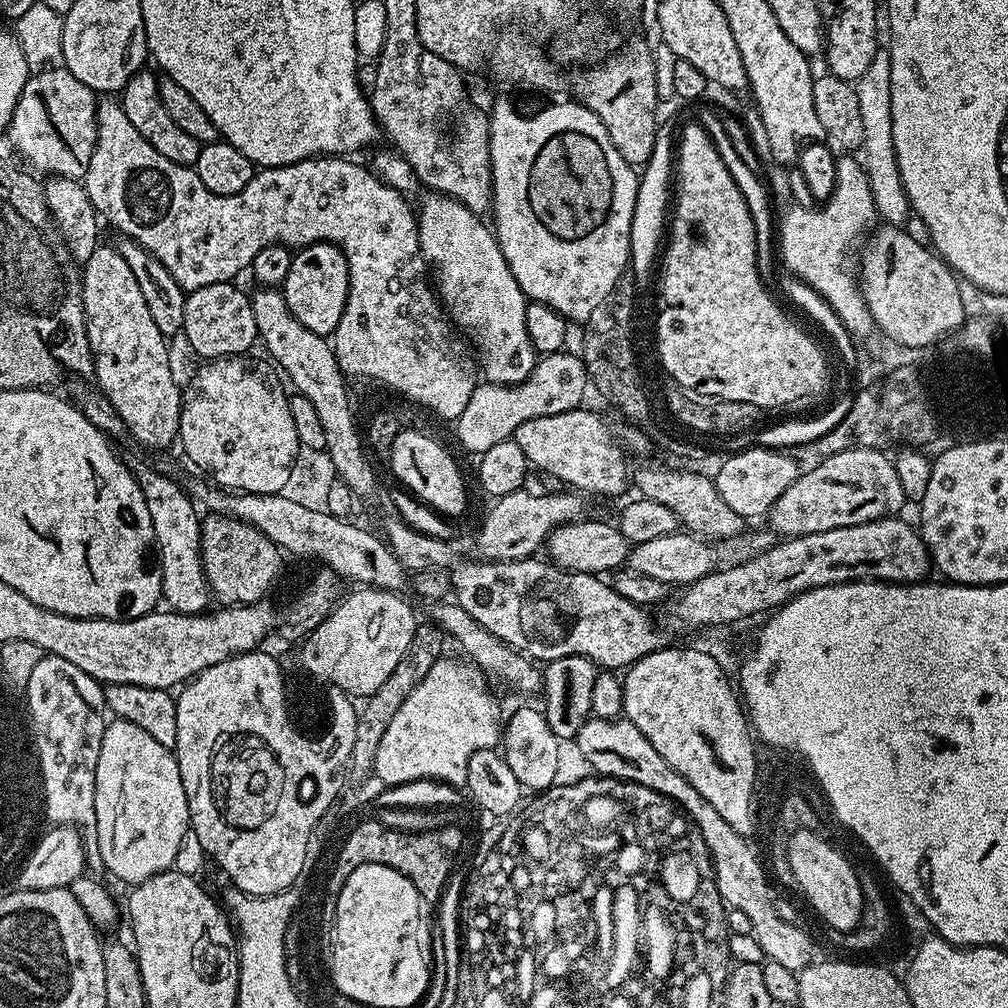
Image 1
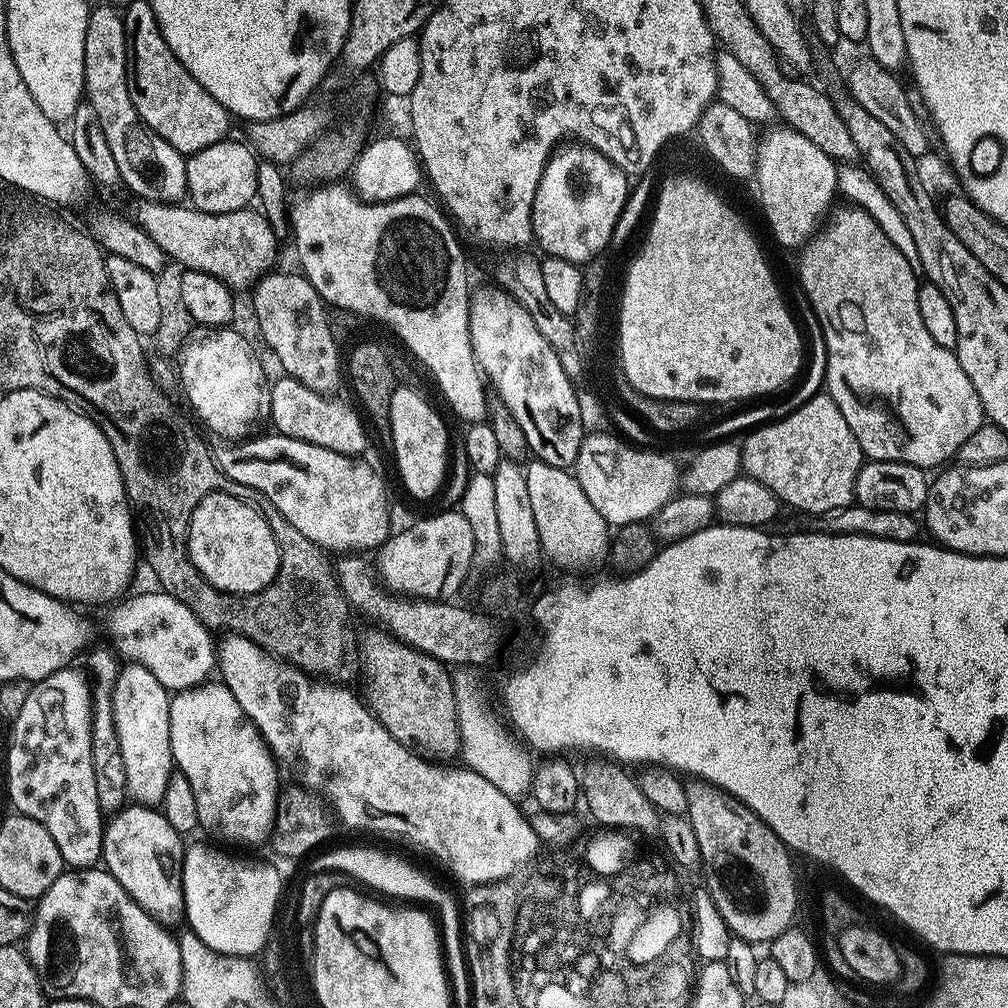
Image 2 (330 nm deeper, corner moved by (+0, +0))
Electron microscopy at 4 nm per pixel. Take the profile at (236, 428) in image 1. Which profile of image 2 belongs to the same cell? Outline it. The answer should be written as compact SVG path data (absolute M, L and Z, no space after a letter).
M200 326L200 336L196 336L184 355L184 383L189 389L189 396L192 396L193 404L196 404L205 420L208 420L214 437L221 441L228 440L224 442L244 442L253 437L257 433L255 431L269 421L272 411L270 380L264 377L264 368L260 365L259 358L252 353L247 338L234 329L232 326Z

